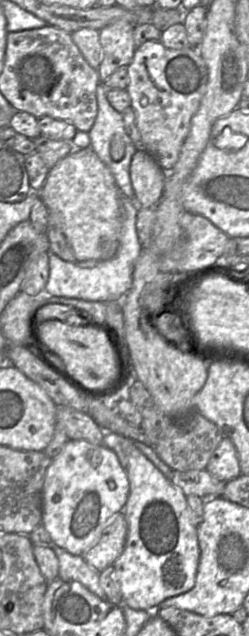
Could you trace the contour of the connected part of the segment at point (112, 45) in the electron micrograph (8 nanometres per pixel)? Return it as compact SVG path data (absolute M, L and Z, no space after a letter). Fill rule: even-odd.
M118 20L99 31L102 46L102 61L97 69L103 83L114 71L128 66L135 54L134 27L129 22Z

